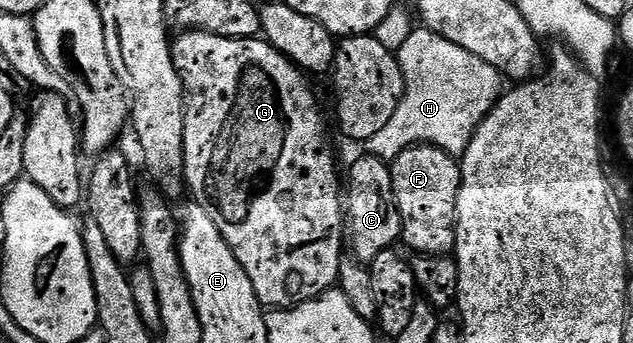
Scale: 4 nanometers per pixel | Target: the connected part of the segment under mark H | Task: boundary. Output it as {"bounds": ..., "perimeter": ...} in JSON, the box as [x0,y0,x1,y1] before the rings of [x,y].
{"bounds":[366,27,502,163],"perimeter":[[[423,27],[411,30],[407,41],[404,41],[404,45],[396,53],[396,58],[401,73],[405,77],[406,91],[388,124],[384,125],[384,128],[380,129],[375,137],[366,141],[367,152],[387,163],[392,163],[404,149],[427,145],[438,147],[450,155],[460,157],[471,143],[484,117],[501,96],[502,76],[480,57],[473,56],[468,50],[454,45],[447,38],[440,37],[434,31]]]}

